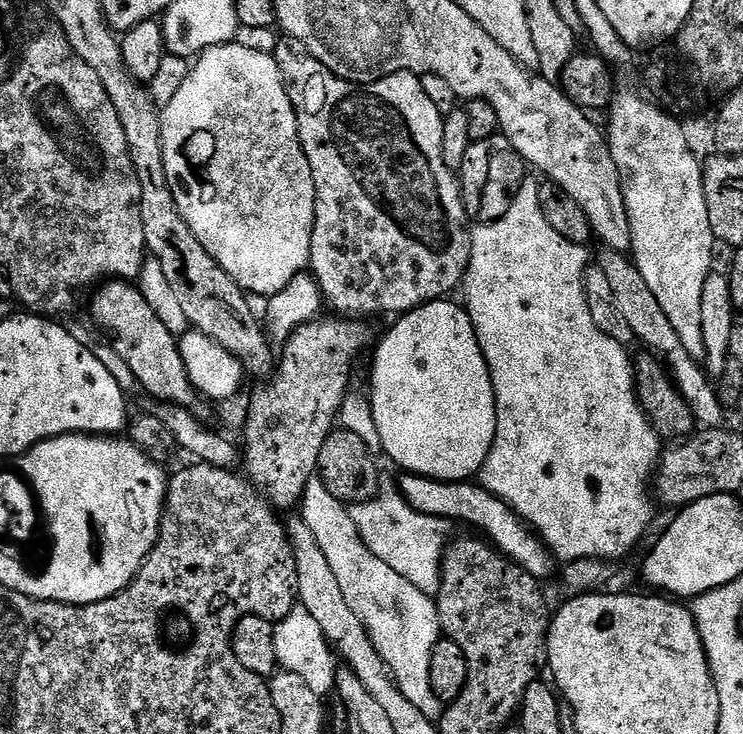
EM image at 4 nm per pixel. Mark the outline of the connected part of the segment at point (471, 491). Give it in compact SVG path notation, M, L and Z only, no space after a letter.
M405 473L401 475L399 495L408 506L418 513L440 520L466 522L482 533L509 560L522 566L524 570L539 581L545 581L556 570L558 562L551 549L508 504L496 495L490 494L483 485L473 481L440 481L428 476Z

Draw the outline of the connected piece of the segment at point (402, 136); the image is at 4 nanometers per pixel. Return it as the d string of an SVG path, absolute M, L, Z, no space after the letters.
M281 35L276 42L274 53L280 73L284 79L286 90L290 94L290 102L296 111L298 118L298 130L302 150L310 162L310 170L314 174L314 186L316 187L316 221L312 231L310 242L310 272L320 283L320 290L325 301L328 300L337 308L337 313L348 318L368 318L364 316L376 316L379 312L396 312L403 314L412 312L431 300L451 297L452 291L459 289L464 283L464 275L468 272L468 263L472 253L472 228L468 219L468 211L464 205L464 197L460 191L460 177L444 160L442 154L442 130L444 129L445 113L430 102L430 94L422 86L420 77L415 72L399 72L390 74L378 82L367 85L366 90L338 78L298 38Z

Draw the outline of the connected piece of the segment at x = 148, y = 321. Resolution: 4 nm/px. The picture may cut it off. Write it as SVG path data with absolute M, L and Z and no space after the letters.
M147 263L138 281L142 293L136 287L135 283L113 278L101 283L91 293L92 320L98 327L104 328L105 334L112 339L113 348L97 347L95 354L98 362L102 362L114 378L118 378L118 386L122 386L125 394L132 394L137 380L153 396L153 401L195 409L198 393L186 374L186 362L182 362L178 343L178 336L190 326L186 314L178 298L173 296L159 264Z

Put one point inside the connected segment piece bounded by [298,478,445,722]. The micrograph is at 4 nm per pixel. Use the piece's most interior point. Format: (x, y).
(403, 622)

